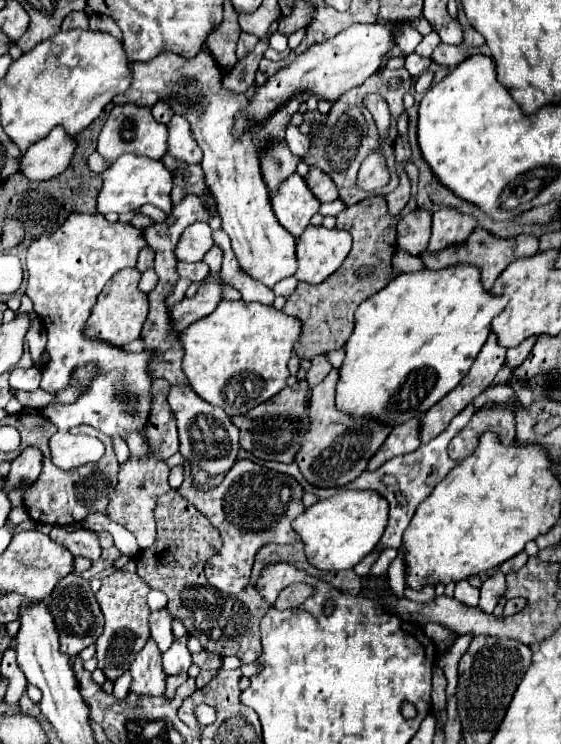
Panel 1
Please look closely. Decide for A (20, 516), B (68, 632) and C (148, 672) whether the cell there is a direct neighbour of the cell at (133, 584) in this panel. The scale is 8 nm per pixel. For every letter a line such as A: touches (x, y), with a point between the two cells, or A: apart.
A: apart
B: touches (102, 615)
C: touches (138, 652)

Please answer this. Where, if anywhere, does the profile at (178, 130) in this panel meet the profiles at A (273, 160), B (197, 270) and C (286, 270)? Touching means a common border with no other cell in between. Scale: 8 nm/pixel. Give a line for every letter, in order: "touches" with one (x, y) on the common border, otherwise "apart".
A: apart
B: apart
C: touches (191, 134)

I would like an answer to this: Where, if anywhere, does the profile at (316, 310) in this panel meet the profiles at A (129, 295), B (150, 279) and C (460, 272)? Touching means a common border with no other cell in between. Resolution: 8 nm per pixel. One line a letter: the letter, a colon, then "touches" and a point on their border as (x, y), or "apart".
A: apart
B: apart
C: touches (360, 304)

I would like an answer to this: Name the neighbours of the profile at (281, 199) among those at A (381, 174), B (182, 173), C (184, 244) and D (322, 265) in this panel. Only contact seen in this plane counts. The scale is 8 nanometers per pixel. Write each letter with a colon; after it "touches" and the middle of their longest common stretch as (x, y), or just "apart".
A: apart
B: apart
C: apart
D: touches (303, 231)

